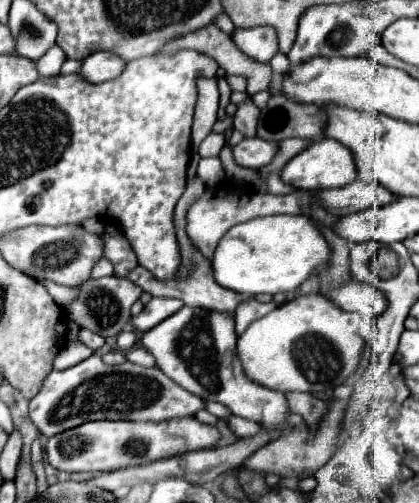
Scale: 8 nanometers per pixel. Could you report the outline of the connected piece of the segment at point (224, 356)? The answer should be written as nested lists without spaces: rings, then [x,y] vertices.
[[[182,308],[142,336],[142,346],[154,354],[156,366],[166,372],[184,390],[224,404],[234,416],[262,424],[268,432],[276,432],[276,438],[286,436],[294,430],[288,422],[286,396],[254,384],[244,376],[242,364],[236,354],[234,314],[222,314],[204,308]]]

